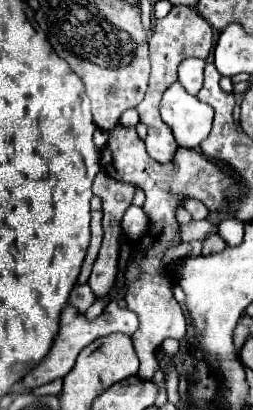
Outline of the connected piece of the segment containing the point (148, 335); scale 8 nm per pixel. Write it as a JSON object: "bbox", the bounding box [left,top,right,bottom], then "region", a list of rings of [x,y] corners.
{"bbox":[100,125,232,379],"region":[[[122,125],[114,127],[114,131],[108,131],[108,143],[100,153],[100,167],[106,171],[112,179],[122,181],[122,183],[132,183],[146,193],[144,201],[144,213],[150,219],[148,231],[138,239],[138,249],[132,253],[128,259],[128,265],[134,265],[140,269],[140,275],[134,283],[128,285],[128,291],[124,295],[128,309],[134,311],[140,319],[140,329],[132,335],[134,341],[134,351],[140,359],[140,371],[138,375],[142,379],[152,379],[154,371],[158,369],[158,359],[156,359],[156,349],[162,345],[164,339],[182,339],[186,335],[186,319],[184,311],[174,299],[172,287],[176,285],[176,275],[172,273],[174,263],[164,265],[164,253],[180,245],[180,223],[176,221],[176,211],[184,203],[186,197],[194,197],[202,201],[210,211],[218,209],[224,199],[226,199],[226,189],[232,185],[230,177],[226,171],[222,171],[216,163],[206,159],[202,153],[194,149],[182,149],[178,147],[174,159],[170,163],[158,163],[154,161],[144,147],[144,141],[138,137],[134,129],[126,129]]]}

